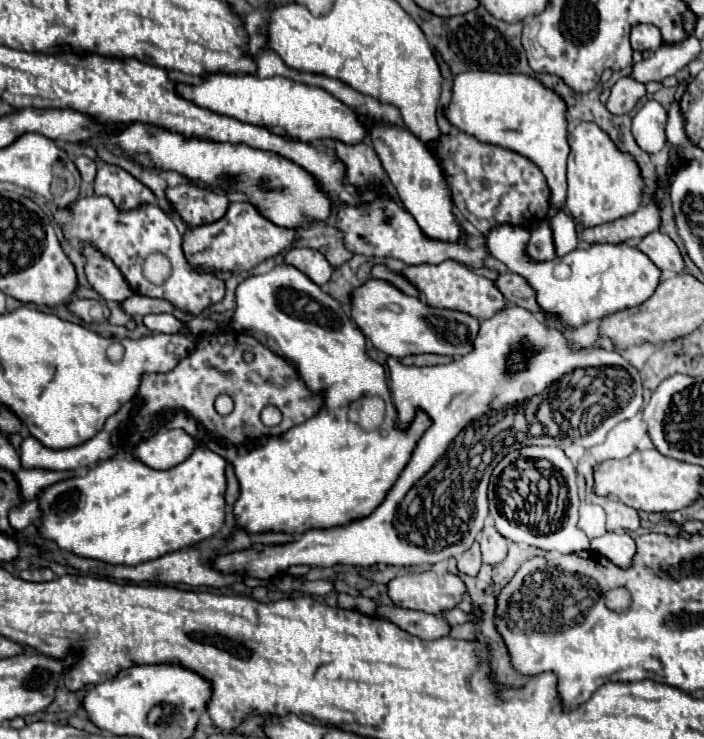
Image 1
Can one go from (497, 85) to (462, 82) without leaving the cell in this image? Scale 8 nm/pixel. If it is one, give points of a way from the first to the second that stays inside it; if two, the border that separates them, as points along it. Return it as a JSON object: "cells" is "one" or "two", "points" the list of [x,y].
{"cells":"one","points":[[481,85]]}

